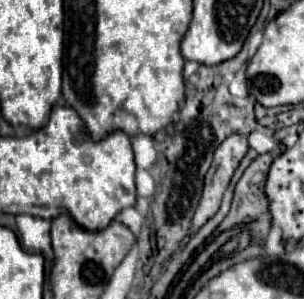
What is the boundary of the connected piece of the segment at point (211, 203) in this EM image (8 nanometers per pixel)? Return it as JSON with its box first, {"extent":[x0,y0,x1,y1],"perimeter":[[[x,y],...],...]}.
{"extent":[193,134,249,230],"perimeter":[[[231,134],[215,150],[211,170],[205,178],[203,198],[195,212],[193,230],[199,230],[211,216],[215,216],[215,212],[219,210],[219,204],[221,204],[221,196],[227,190],[229,180],[231,180],[233,172],[237,170],[239,162],[243,160],[243,156],[247,154],[247,150],[249,150],[249,142],[247,142],[245,134]]]}

